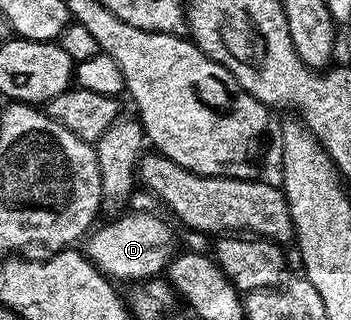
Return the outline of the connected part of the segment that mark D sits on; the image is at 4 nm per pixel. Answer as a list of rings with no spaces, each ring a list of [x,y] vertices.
[[[140,211],[127,214],[105,227],[97,226],[87,236],[86,254],[94,266],[113,280],[147,281],[159,276],[162,268],[169,262],[168,246],[172,243],[172,231],[155,213]]]

